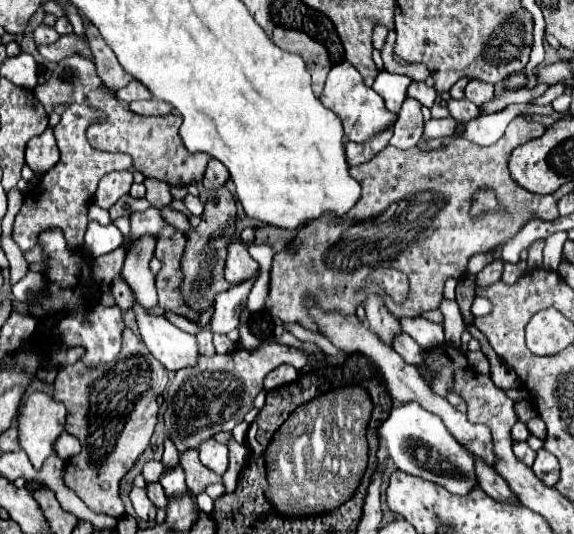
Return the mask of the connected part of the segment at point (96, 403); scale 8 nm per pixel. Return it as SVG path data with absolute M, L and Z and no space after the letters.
M126 326L124 342L118 358L100 368L86 368L82 362L62 366L54 380L54 398L66 406L66 424L64 430L76 436L82 442L82 452L66 462L64 484L74 490L80 500L96 514L108 514L114 518L124 516L124 504L118 494L118 484L124 474L134 466L136 458L148 448L156 420L158 420L158 402L156 398L162 394L168 382L168 370L146 350L144 342Z

